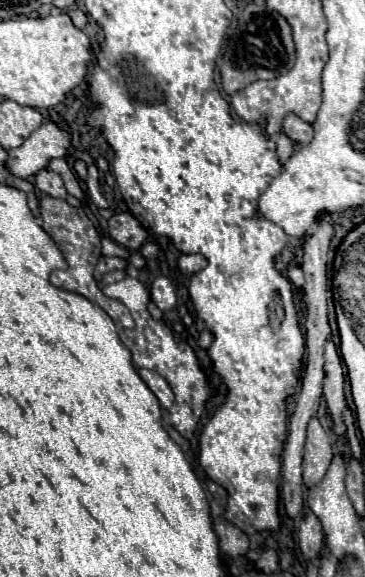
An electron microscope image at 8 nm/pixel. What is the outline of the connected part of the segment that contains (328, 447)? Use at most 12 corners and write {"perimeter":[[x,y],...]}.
{"perimeter":[[317,418],[307,424],[303,466],[321,478],[333,458],[337,436]]}

